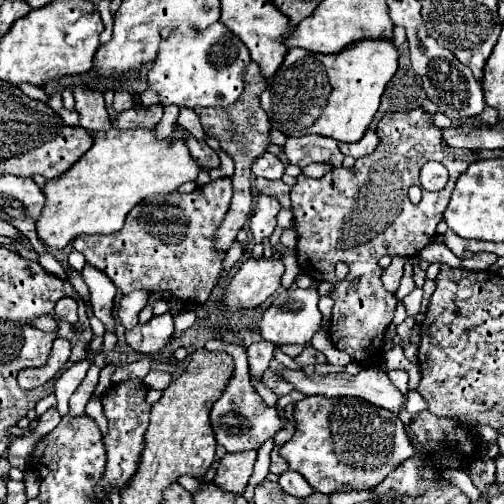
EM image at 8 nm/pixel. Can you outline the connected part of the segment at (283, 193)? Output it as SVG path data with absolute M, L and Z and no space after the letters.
M257 178L257 192L259 194L267 194L279 200L279 204L283 208L291 208L291 200L289 200L289 188L281 182L281 180L267 180L267 178Z

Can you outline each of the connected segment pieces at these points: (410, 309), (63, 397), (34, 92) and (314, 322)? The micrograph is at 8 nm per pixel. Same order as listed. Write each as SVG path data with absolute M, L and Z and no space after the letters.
M415 288L409 296L403 298L405 308L407 308L407 314L417 314L417 312L419 312L419 308L421 308L421 298L423 298L423 288Z
M79 360L71 368L67 368L57 380L55 380L55 396L57 396L57 408L59 414L65 416L69 412L69 398L75 392L75 388L85 378L87 370L91 368L91 360Z
M19 84L19 88L29 96L29 98L33 98L33 100L39 100L39 102L49 102L49 96L47 96L47 92L43 90L43 88L37 88L37 86L33 86L33 84Z
M297 288L297 290L283 290L279 294L279 298L275 300L275 304L271 304L261 320L259 320L259 330L261 330L261 336L263 340L269 340L277 346L283 346L283 344L307 344L313 334L321 328L321 312L317 308L317 300L319 300L319 294L315 288L309 288L309 290L303 290L303 288Z

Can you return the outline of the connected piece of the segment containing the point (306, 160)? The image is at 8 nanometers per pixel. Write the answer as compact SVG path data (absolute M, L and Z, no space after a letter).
M319 134L289 138L285 144L285 156L289 164L297 164L301 168L313 162L327 162L331 166L341 166L343 162L337 140Z

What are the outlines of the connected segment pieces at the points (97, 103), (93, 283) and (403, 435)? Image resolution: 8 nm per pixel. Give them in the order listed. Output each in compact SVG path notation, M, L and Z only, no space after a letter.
M75 86L73 96L75 96L75 110L79 112L81 118L79 120L81 128L85 128L91 134L113 128L101 92L89 92L83 86Z
M85 264L83 268L83 280L89 286L89 296L91 296L91 306L93 306L93 314L105 324L107 330L115 332L115 318L113 318L113 298L117 294L115 284L97 268L93 268L91 264Z
M307 396L295 404L293 420L295 434L281 446L281 456L321 494L371 490L395 464L415 454L405 424L393 412L363 400Z

